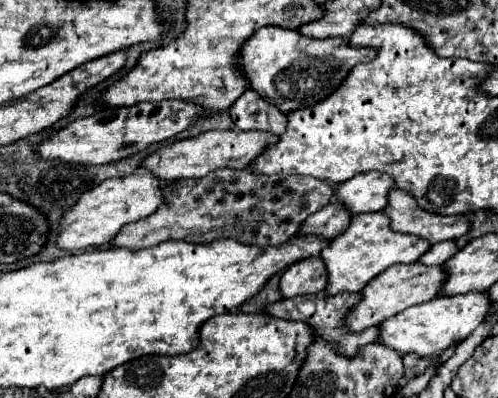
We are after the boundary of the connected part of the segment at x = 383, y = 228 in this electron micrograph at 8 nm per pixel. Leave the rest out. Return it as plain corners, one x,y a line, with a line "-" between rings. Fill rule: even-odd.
358,213
352,217
350,227
332,239
332,243
320,253
328,269
328,295
340,291
362,291
376,275
394,263
416,263
430,249
428,241
418,235
404,235
390,229
390,217
384,213

